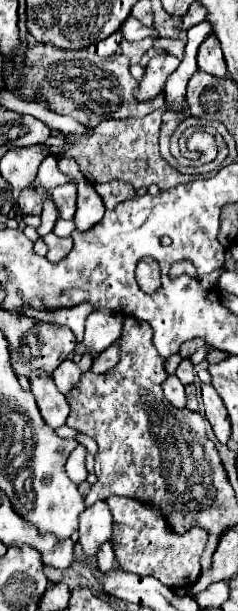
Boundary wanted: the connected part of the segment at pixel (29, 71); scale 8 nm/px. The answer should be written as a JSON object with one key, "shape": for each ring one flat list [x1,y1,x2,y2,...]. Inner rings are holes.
{"shape":[[40,44,26,48,26,60,22,68,22,80,18,82,18,92,24,100,46,102,50,110,66,114,94,128,104,120,142,118,164,106,164,100,160,96,150,102,134,102,134,86,138,86,138,82,132,78,128,70,128,58,124,54,100,58,88,50,62,50]]}

